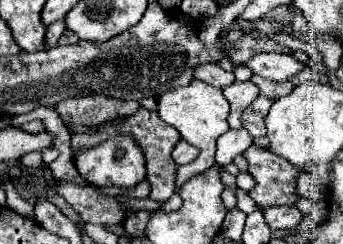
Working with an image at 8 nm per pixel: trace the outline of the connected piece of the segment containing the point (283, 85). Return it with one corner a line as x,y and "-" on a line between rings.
252,76
250,78
256,86
258,86
258,94
266,96
266,98
282,98
286,94
290,94
294,90
294,84
284,80
284,82
272,82
272,80
262,80
260,76

